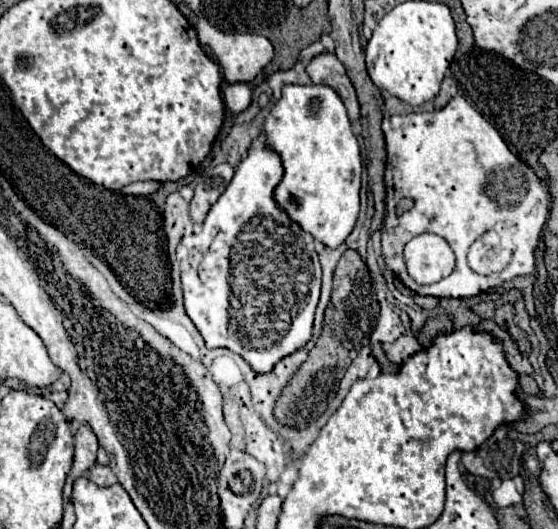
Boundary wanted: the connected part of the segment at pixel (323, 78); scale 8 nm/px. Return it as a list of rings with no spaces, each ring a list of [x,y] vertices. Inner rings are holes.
[[[324,52],[324,54],[314,56],[310,60],[310,64],[306,66],[306,72],[308,72],[308,76],[312,78],[314,84],[326,84],[326,86],[330,86],[330,88],[334,88],[338,92],[344,106],[348,108],[350,120],[356,120],[360,116],[354,86],[352,86],[348,74],[346,74],[344,64],[336,58],[336,54]]]

